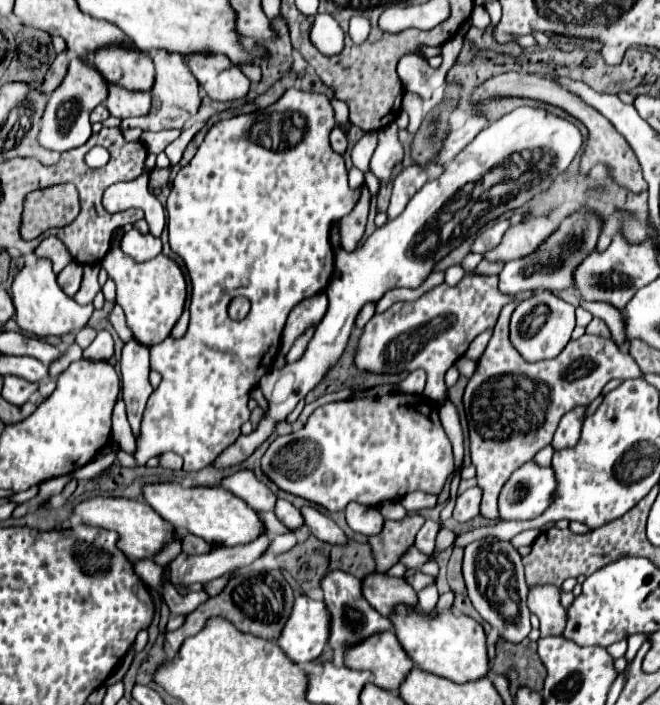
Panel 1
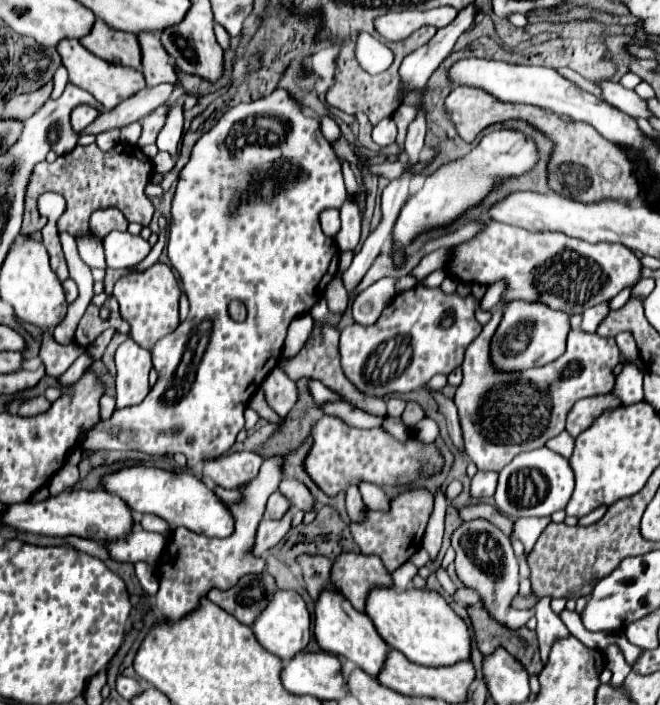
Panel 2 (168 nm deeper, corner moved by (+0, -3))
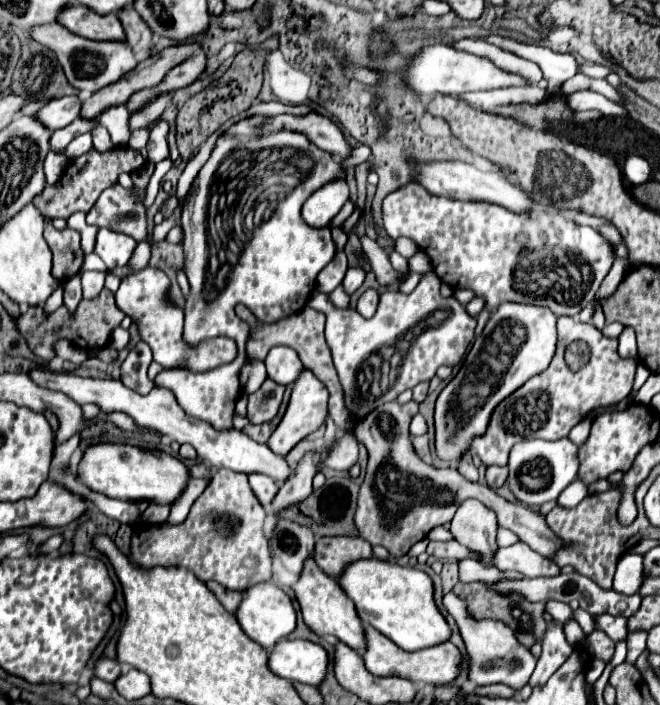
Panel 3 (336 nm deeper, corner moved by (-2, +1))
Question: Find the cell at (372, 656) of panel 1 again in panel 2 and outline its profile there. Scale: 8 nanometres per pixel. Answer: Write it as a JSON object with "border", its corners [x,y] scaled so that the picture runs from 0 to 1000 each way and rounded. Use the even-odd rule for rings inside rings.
{"border":[[[488,837],[482,851],[476,854],[476,905],[488,922],[533,936],[542,948],[567,962],[579,950],[588,928],[588,916],[579,911],[579,905],[573,905],[564,879],[552,868],[536,865],[533,857],[509,837]]]}

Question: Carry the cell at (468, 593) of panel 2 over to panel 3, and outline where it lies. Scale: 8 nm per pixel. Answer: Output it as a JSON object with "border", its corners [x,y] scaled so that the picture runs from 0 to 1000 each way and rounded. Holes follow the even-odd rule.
{"border":[[[845,814],[836,820],[794,820],[794,823],[761,823],[752,831],[742,831],[745,837],[752,837],[752,843],[764,843],[764,845],[776,845],[779,840],[794,845],[794,851],[800,854],[830,854],[830,851],[845,851],[845,854],[867,854],[876,851],[879,862],[894,868],[894,871],[930,871],[930,874],[948,874],[955,877],[967,862],[970,862],[970,845],[958,843],[939,843],[933,837],[915,837],[909,834],[903,826],[897,826],[894,820],[882,817],[882,814]]]}

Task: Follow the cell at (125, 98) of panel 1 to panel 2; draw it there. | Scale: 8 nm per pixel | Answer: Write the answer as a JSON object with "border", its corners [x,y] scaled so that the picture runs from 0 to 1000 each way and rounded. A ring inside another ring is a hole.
{"border":[[[94,57],[94,62],[88,62],[85,71],[94,82],[97,96],[103,99],[103,113],[109,119],[115,119],[118,125],[133,128],[145,142],[152,142],[158,148],[161,156],[173,153],[176,148],[182,148],[185,142],[197,139],[200,133],[206,133],[209,128],[215,128],[221,122],[218,108],[215,108],[212,99],[161,88],[161,85],[142,79],[136,71],[130,71],[118,57]]]}

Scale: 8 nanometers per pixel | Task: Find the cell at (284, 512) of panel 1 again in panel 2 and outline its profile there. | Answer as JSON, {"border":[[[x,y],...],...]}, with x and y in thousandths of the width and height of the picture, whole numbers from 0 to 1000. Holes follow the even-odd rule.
{"border":[[[418,695],[409,701],[406,715],[403,715],[403,732],[406,735],[427,735],[433,729],[433,721],[439,721],[439,712]]]}

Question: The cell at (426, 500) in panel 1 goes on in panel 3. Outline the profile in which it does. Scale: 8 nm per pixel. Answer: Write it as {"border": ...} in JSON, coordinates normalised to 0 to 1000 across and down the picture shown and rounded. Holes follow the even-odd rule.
{"border":[[[709,638],[703,647],[697,647],[697,655],[694,655],[694,670],[712,681],[712,684],[721,684],[724,681],[724,664],[715,658],[715,641]]]}

